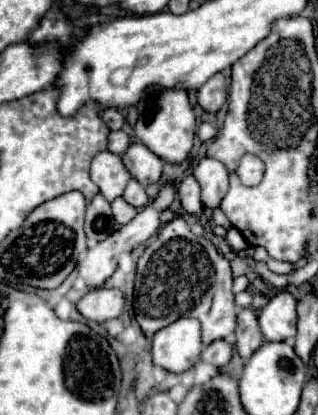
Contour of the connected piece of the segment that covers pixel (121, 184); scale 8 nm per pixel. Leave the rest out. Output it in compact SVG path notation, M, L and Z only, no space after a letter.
M104 150L94 156L90 166L90 178L100 188L100 194L112 202L122 196L128 180L132 178L130 172L124 168L122 158Z

